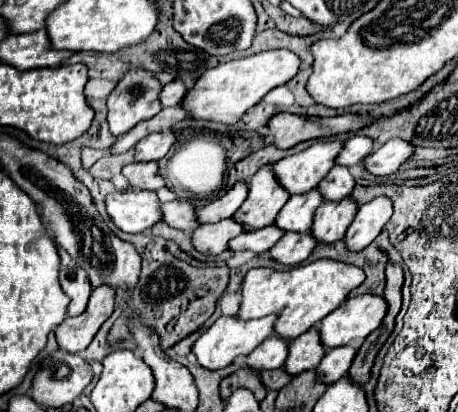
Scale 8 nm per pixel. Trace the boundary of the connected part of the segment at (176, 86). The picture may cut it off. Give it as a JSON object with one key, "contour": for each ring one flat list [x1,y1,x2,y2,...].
{"contour":[[175,79,161,89,161,103,163,107,177,107,183,103,185,95,187,95,187,87,179,79]]}

